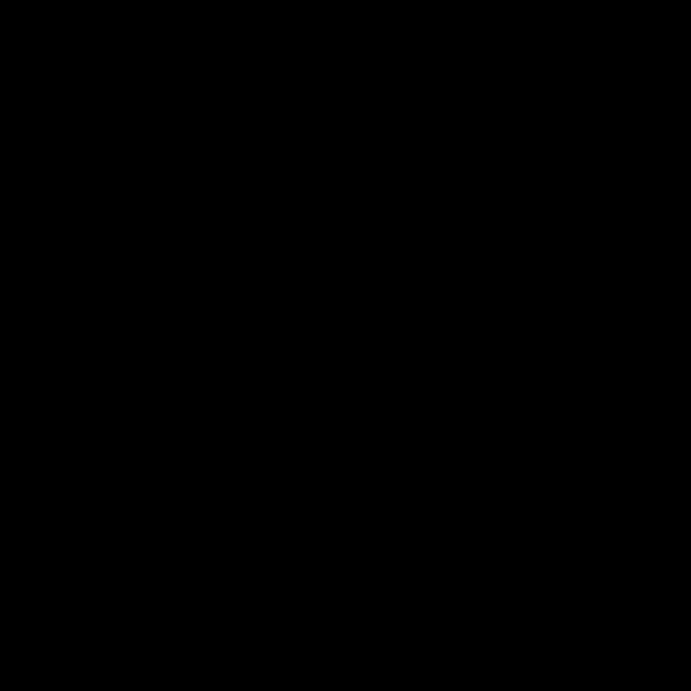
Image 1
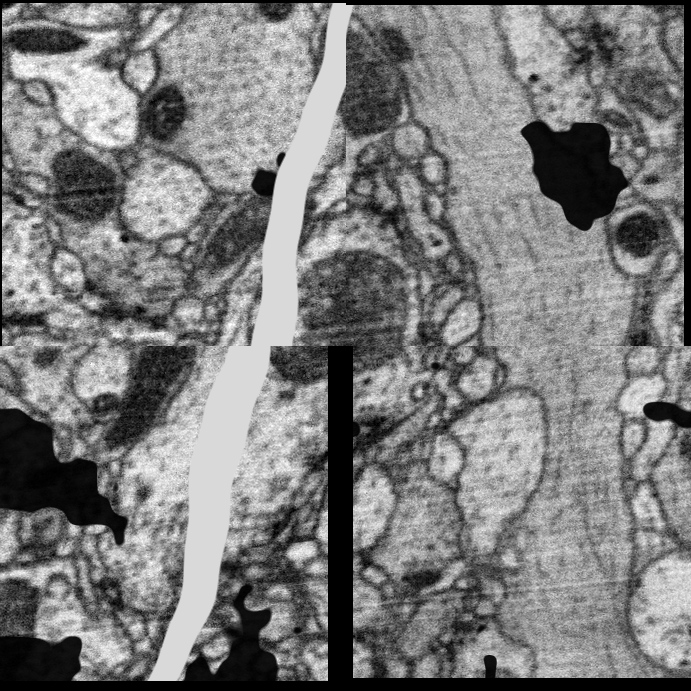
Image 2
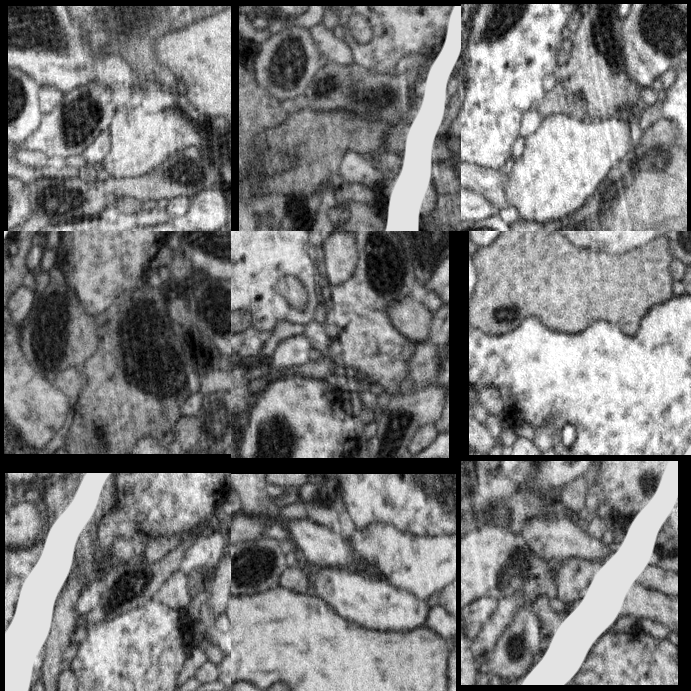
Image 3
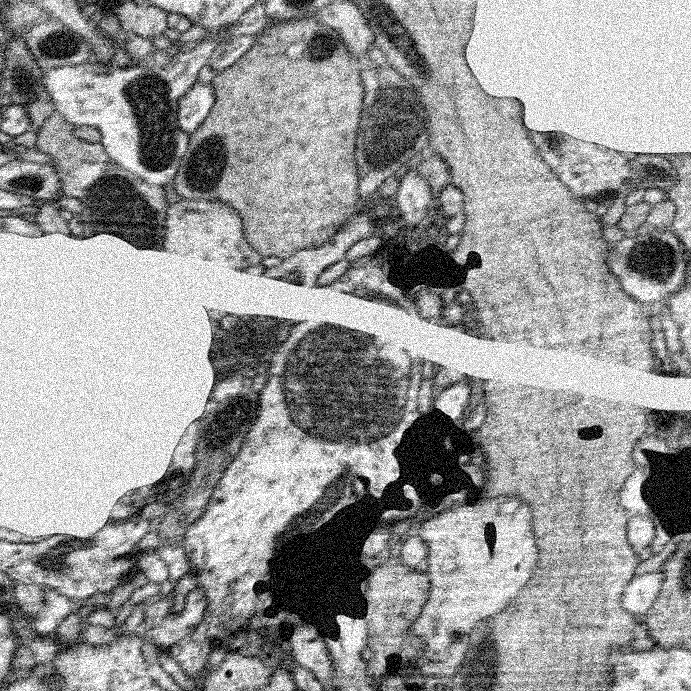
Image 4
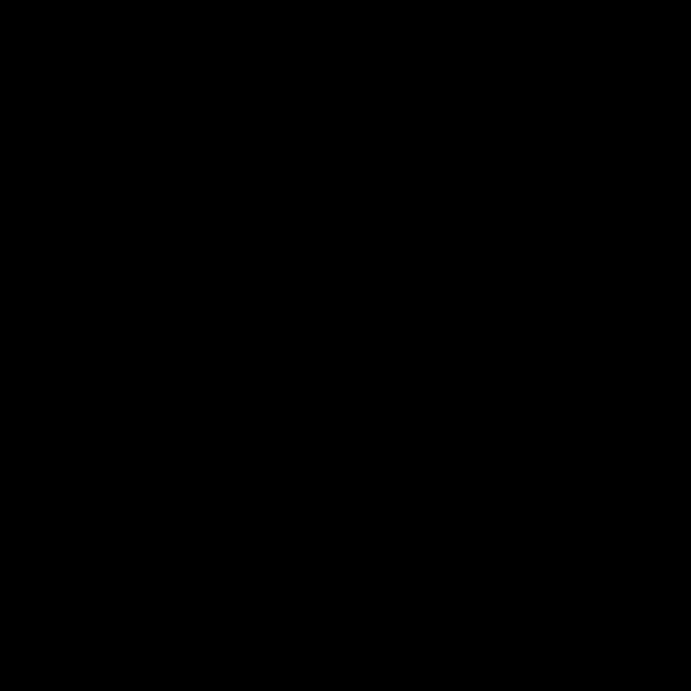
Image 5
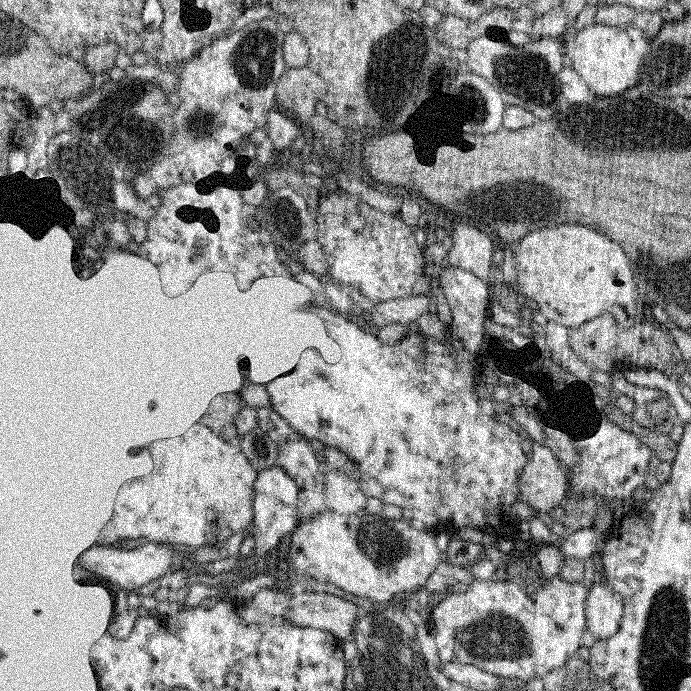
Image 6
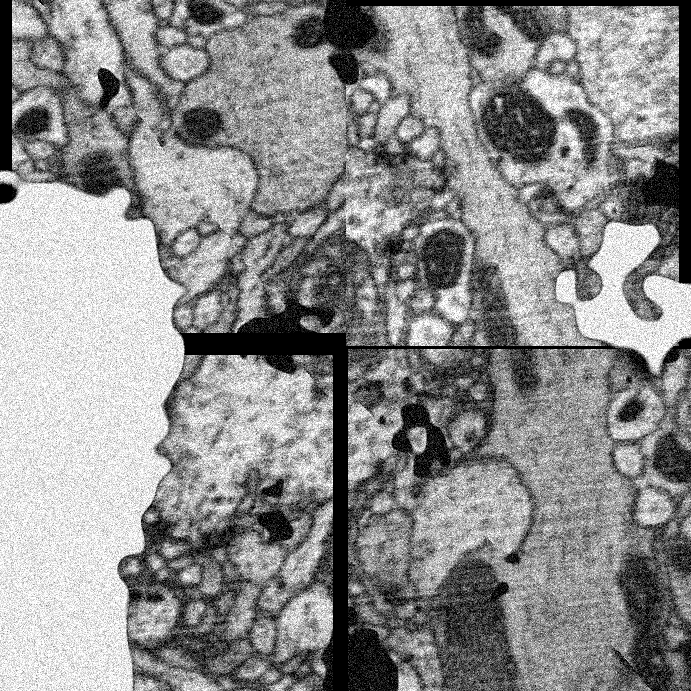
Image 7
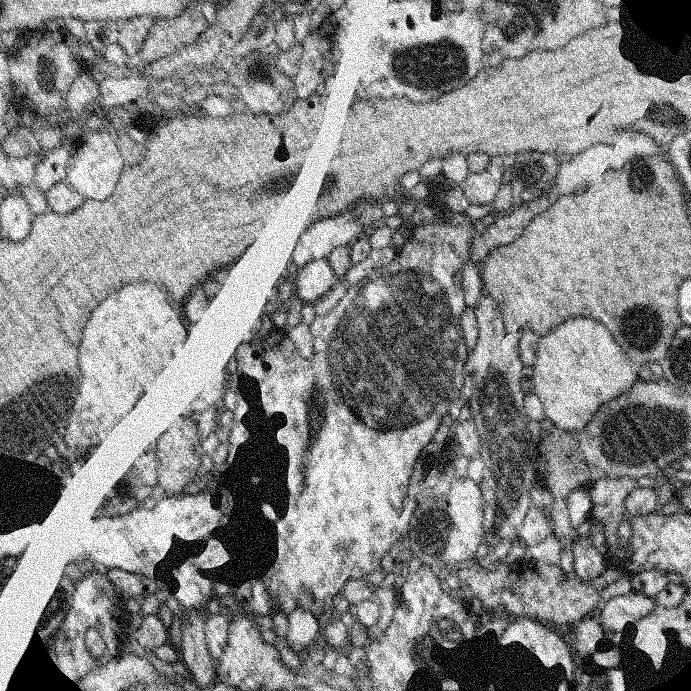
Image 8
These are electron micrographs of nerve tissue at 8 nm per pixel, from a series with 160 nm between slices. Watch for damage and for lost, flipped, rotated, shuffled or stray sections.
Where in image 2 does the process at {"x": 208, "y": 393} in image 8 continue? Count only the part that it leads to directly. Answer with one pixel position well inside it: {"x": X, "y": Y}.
{"x": 501, "y": 441}

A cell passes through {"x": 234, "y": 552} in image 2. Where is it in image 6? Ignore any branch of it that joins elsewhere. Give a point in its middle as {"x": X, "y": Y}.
{"x": 407, "y": 415}

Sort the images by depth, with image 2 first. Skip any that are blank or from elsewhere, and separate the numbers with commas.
2, 4, 8, 7, 6, 3

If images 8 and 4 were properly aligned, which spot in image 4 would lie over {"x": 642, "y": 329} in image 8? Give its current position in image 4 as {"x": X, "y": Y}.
{"x": 204, "y": 167}

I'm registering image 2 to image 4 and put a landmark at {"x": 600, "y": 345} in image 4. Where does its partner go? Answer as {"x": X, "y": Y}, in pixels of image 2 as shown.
{"x": 575, "y": 309}

